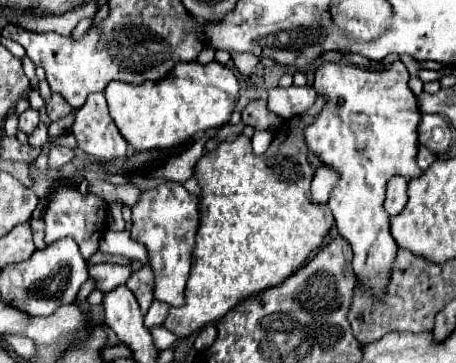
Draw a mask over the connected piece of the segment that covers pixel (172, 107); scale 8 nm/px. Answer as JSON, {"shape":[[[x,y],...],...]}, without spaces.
{"shape":[[[192,61],[178,63],[158,83],[108,83],[104,95],[120,133],[136,151],[174,151],[188,145],[198,133],[220,129],[230,121],[240,97],[240,79],[234,69],[218,61],[208,65]]]}

